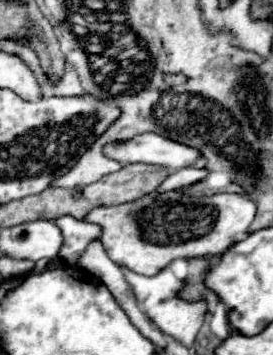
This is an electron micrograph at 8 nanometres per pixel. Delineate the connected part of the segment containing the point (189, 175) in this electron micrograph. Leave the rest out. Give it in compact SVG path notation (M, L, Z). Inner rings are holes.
M188 166L182 168L178 172L174 172L172 176L168 176L168 180L156 190L156 192L166 192L166 190L180 190L184 186L190 186L194 182L198 182L200 178L206 176L206 170L202 166Z

